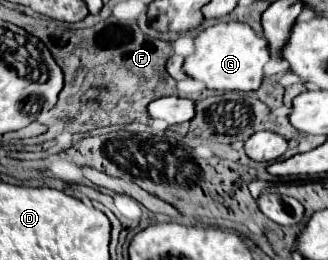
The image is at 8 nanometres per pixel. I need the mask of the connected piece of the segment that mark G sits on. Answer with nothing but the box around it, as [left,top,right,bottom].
[185,21,269,91]

